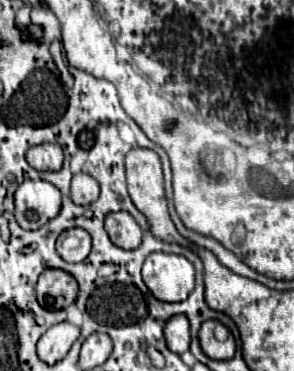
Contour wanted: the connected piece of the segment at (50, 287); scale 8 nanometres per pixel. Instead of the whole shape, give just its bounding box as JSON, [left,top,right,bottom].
[35,269,77,309]

